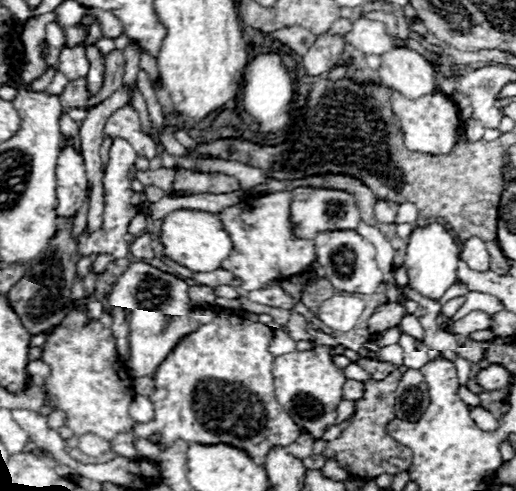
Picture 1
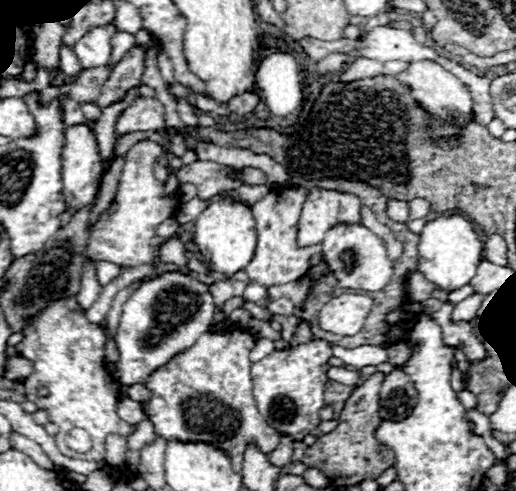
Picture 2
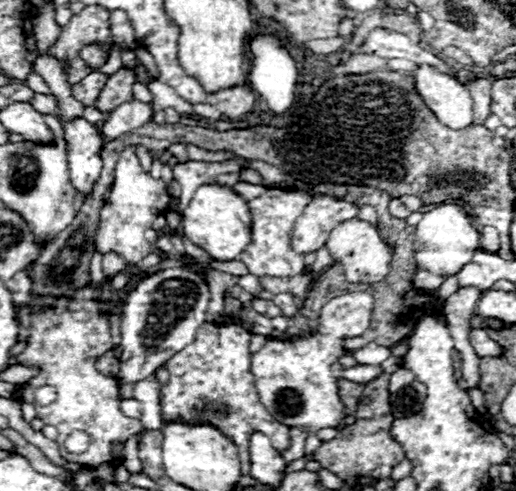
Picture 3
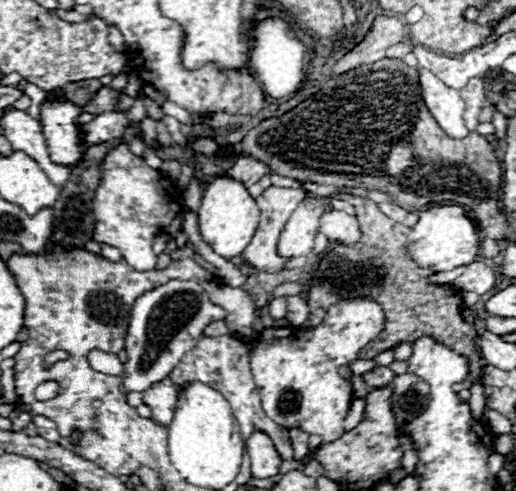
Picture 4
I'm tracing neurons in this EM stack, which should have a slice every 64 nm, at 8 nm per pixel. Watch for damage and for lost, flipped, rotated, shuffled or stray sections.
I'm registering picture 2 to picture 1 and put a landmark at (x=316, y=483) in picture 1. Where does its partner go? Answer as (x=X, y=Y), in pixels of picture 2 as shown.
(x=294, y=490)

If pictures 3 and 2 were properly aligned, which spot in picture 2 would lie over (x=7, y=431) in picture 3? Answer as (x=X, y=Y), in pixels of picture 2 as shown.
(x=7, y=427)

